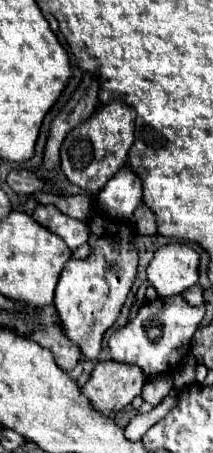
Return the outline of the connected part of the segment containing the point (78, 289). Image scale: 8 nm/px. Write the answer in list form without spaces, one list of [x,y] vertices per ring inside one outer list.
[[[95,212],[89,220],[89,228],[89,244],[93,254],[87,260],[71,258],[69,264],[65,264],[65,272],[61,272],[55,292],[55,308],[63,334],[79,346],[83,358],[97,360],[103,334],[117,320],[119,310],[131,290],[137,272],[137,250],[133,248],[135,232],[131,224],[113,224],[113,220],[101,220],[101,216]]]

